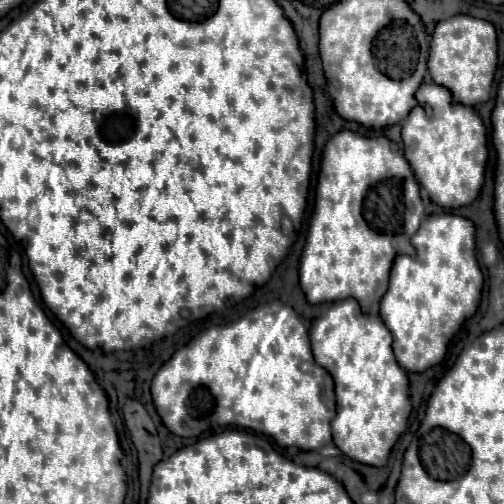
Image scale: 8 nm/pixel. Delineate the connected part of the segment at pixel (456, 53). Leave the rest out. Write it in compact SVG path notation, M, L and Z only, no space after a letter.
M454 15L436 25L430 41L428 73L436 85L452 93L454 103L478 107L480 103L488 101L496 63L498 63L496 31L488 21L468 15Z

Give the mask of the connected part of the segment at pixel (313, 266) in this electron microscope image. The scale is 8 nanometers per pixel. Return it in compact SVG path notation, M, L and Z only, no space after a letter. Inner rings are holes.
M340 131L336 133L324 147L324 153L322 153L322 163L320 163L320 175L318 175L318 185L316 185L316 205L314 205L314 215L312 215L312 223L308 227L308 237L306 237L306 245L304 245L304 251L302 251L302 257L300 257L300 287L306 295L306 301L310 305L318 305L318 303L334 303L334 301L342 301L342 299L356 299L360 303L360 309L362 313L370 313L372 311L372 303L376 305L382 295L386 293L388 289L388 273L390 273L390 267L392 267L392 261L396 255L400 253L408 253L412 251L408 239L418 231L418 225L422 221L422 213L424 213L424 207L422 207L422 199L420 199L420 187L414 179L414 173L412 169L408 167L404 155L400 153L394 153L392 147L390 147L390 141L386 137L366 137L366 135L360 135L360 133L354 133L354 131Z

